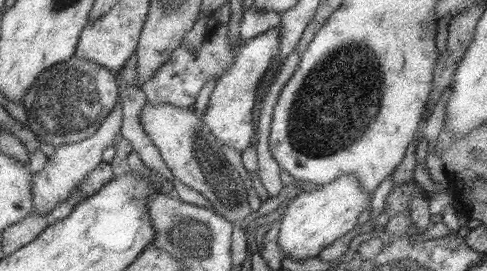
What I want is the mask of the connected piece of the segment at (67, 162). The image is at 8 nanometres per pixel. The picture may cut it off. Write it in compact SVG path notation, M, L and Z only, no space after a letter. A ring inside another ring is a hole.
M118 97L113 109L103 121L100 121L93 135L77 143L55 147L53 155L47 157L41 171L31 174L32 211L30 212L45 216L54 205L71 195L74 187L83 181L83 177L101 162L101 151L115 141L115 136L119 134L119 125L121 125L121 100Z

